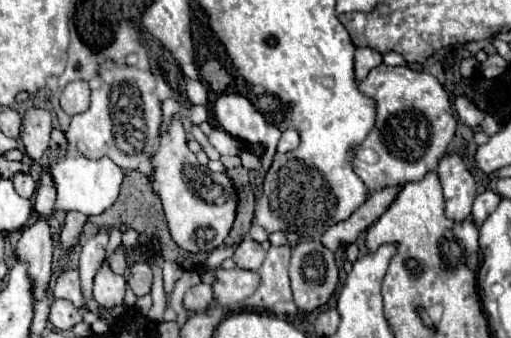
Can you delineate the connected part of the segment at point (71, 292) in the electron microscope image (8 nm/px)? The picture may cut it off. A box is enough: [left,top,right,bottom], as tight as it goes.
[53,268,83,308]

